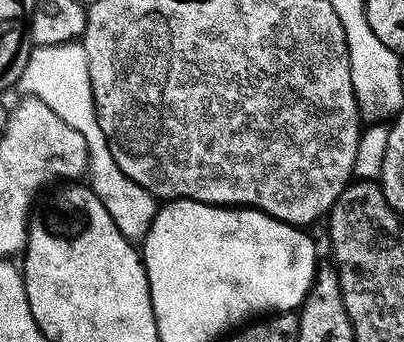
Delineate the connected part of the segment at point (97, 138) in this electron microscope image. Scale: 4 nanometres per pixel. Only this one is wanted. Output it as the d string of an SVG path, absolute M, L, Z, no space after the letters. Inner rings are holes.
M73 41L58 46L33 48L16 87L18 91L22 91L21 94L44 101L62 121L66 121L66 125L71 125L78 133L82 133L88 146L92 192L99 195L102 205L106 205L106 213L114 217L114 225L118 225L126 238L133 241L143 240L156 216L158 200L149 191L142 189L142 185L121 175L118 165L112 160L106 133L102 133L96 120L96 106L92 100L90 71L83 42Z

